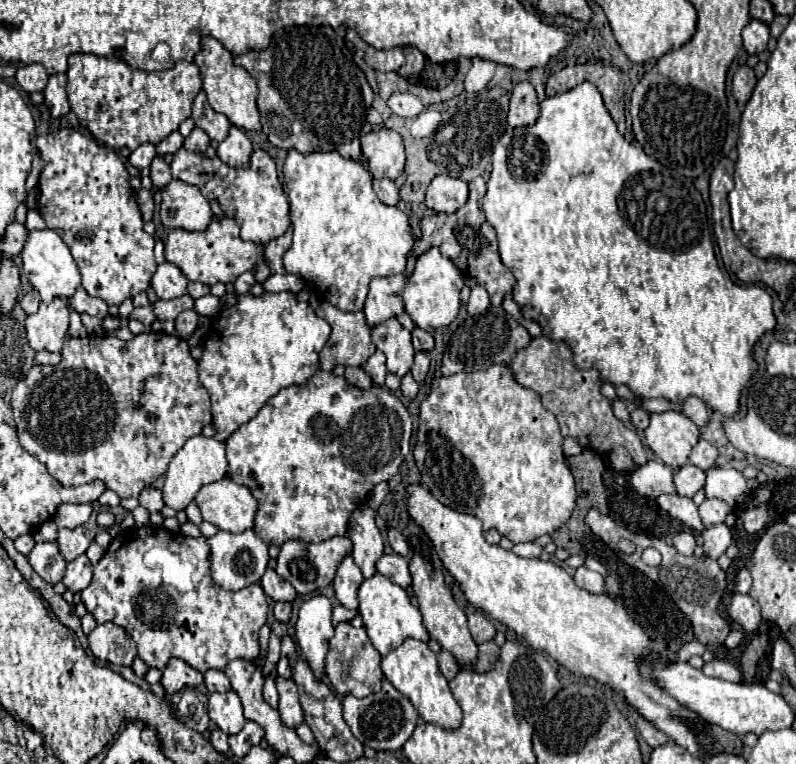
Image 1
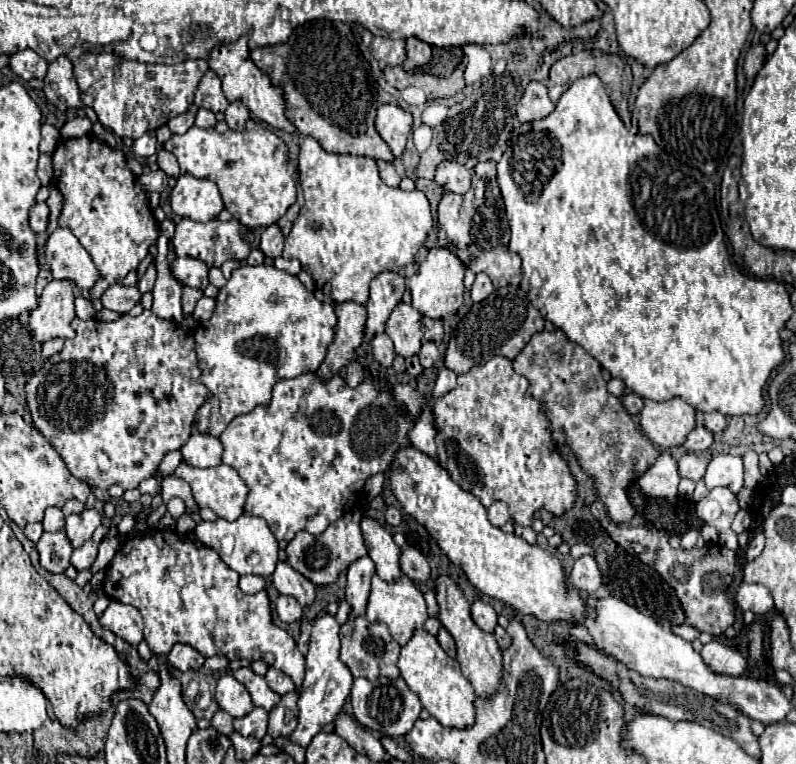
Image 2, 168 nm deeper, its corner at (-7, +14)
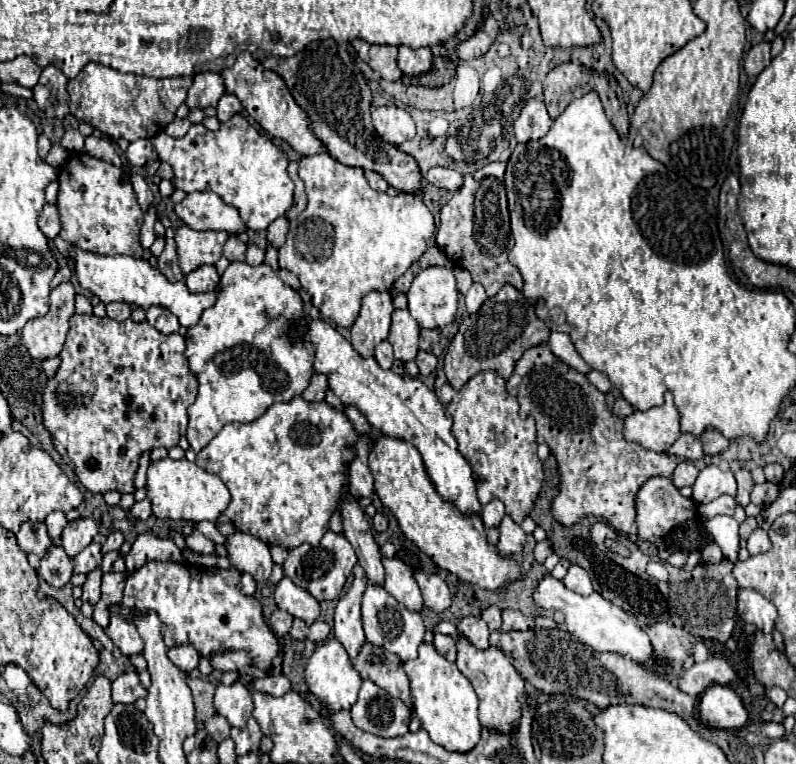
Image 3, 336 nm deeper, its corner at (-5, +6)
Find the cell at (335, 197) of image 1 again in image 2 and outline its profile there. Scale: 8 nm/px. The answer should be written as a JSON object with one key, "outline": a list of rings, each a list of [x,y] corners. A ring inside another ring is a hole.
{"outline":[[[304,136],[298,160],[300,160],[298,172],[306,204],[300,210],[286,238],[282,256],[300,260],[302,270],[306,270],[314,278],[318,290],[322,290],[334,302],[366,304],[368,284],[372,278],[376,278],[382,272],[398,272],[402,266],[414,262],[416,252],[424,246],[424,240],[434,228],[430,202],[420,190],[404,192],[400,188],[386,186],[378,176],[376,160],[326,152],[310,136]]]}

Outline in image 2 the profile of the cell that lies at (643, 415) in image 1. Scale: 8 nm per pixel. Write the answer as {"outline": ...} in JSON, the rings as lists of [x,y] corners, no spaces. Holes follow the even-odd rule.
{"outline":[[[632,392],[622,396],[622,404],[624,404],[624,408],[626,408],[632,416],[636,416],[636,414],[642,410],[642,406],[644,406],[642,398],[640,398],[640,396],[636,396],[636,394],[632,394]]]}

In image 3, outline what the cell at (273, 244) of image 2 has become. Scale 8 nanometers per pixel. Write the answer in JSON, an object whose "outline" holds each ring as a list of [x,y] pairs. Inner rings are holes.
{"outline":[[[282,216],[282,218],[278,218],[276,222],[272,222],[270,226],[268,226],[268,244],[270,246],[274,246],[274,248],[280,248],[280,246],[284,246],[284,242],[286,242],[286,234],[288,234],[288,220]]]}

